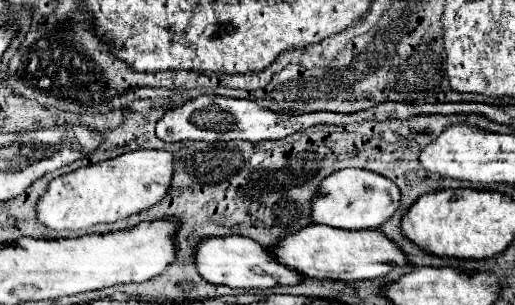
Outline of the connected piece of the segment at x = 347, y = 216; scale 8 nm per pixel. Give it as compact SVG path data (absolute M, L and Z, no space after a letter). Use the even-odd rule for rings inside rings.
M346 168L330 174L312 202L312 218L316 224L326 224L332 228L344 230L364 230L364 228L378 228L392 218L392 214L400 208L402 192L400 188L386 176L360 170L360 168Z

